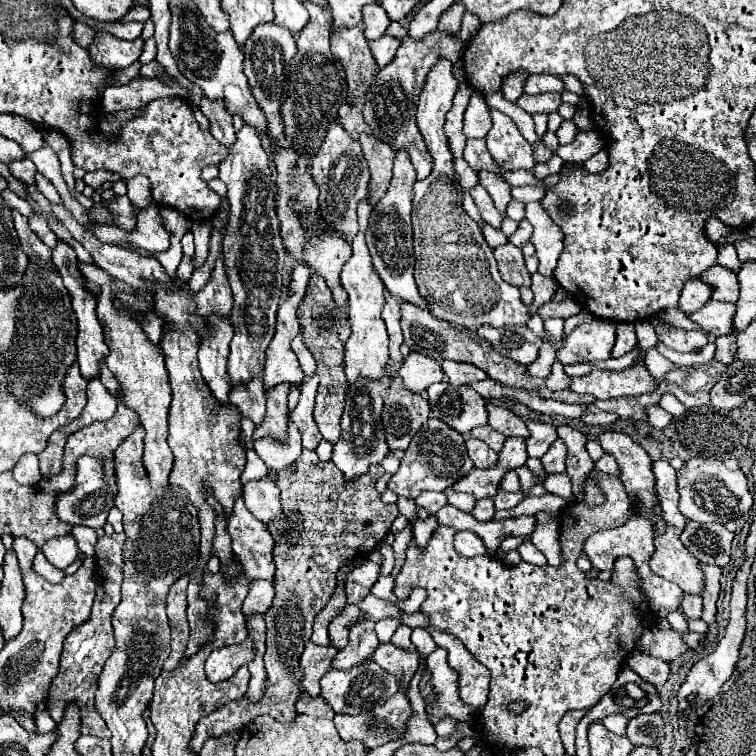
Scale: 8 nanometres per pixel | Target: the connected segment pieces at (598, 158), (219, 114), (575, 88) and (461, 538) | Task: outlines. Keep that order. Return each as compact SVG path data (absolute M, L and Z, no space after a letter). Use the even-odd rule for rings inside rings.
M603 148L599 154L595 154L589 162L585 162L585 170L591 174L601 174L609 164L609 152Z
M203 96L199 110L209 118L211 134L229 148L235 142L235 128L231 122L231 114L225 108L225 102L209 102L209 98Z
M563 74L563 76L561 76L561 82L563 82L565 90L583 96L583 86L581 86L581 82L579 82L575 76L571 76L571 74Z
M458 531L455 534L455 550L467 558L473 556L487 556L487 548L483 546L481 538L470 531Z

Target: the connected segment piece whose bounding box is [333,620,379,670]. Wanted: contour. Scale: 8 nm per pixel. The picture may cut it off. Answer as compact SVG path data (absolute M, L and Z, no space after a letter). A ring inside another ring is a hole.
M371 620L357 622L351 628L349 644L337 652L333 660L333 668L349 670L353 666L359 666L373 656L373 650L377 650L377 646L379 646L379 640L375 634L375 622Z

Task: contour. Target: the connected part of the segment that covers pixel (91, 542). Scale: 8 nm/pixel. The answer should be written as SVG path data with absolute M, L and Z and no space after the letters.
M74 526L71 534L77 540L78 546L86 556L94 556L97 535L94 529L85 526Z

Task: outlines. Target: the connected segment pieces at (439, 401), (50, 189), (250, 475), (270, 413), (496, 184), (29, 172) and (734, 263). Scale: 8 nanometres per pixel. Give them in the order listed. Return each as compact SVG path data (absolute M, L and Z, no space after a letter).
M439 382L429 386L427 394L431 404L431 416L447 422L459 434L467 434L475 426L487 424L485 400L471 386L451 386Z
M37 172L35 175L35 182L40 192L51 202L61 204L62 200L51 182L45 178L41 173Z
M247 450L247 464L245 464L245 470L241 474L241 482L247 484L251 480L259 480L267 474L267 466L265 462L253 452L253 450Z
M281 384L267 394L267 414L263 424L253 432L253 440L259 438L273 438L283 442L287 424L289 424L289 408L287 408L287 394L289 386Z
M477 170L477 174L479 174L479 184L491 194L497 210L505 212L507 204L511 202L511 186L503 178L497 178L497 174L491 174L487 170Z
M23 158L23 160L17 160L17 162L11 162L9 164L9 170L15 178L23 180L23 182L31 182L33 184L33 174L37 172L37 168L33 166L33 162L29 158Z
M727 244L727 246L719 246L719 254L717 254L717 264L731 270L731 272L737 272L741 268L741 262L737 258L737 252L735 252L735 246Z

